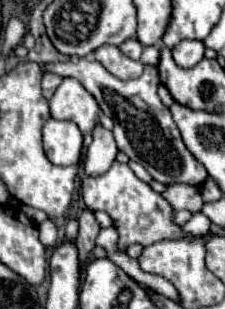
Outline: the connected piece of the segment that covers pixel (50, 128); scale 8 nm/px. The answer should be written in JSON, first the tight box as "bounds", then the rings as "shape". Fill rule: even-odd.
{"bounds":[42,119,82,165],"shape":[[[48,119],[42,127],[44,151],[54,165],[76,165],[82,149],[82,133],[72,121]]]}

